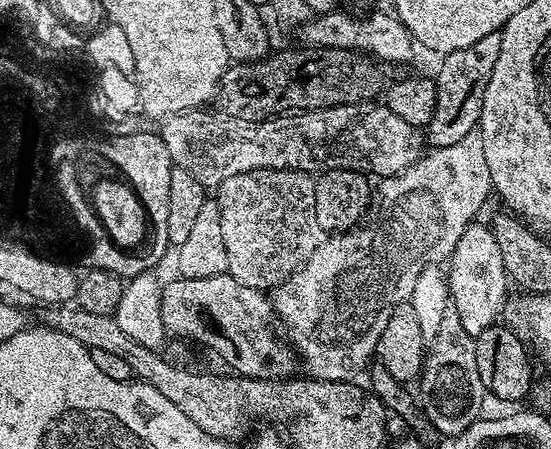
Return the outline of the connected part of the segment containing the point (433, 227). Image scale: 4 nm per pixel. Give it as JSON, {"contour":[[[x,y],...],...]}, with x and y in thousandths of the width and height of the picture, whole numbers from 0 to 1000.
{"contour":[[[866,292],[851,296],[844,303],[844,310],[837,310],[833,318],[824,318],[822,325],[784,330],[780,336],[770,339],[760,356],[739,376],[710,392],[697,392],[679,414],[673,432],[673,457],[666,463],[666,472],[659,477],[655,499],[650,506],[639,506],[586,532],[566,572],[544,592],[535,608],[525,610],[495,646],[497,704],[503,708],[510,733],[510,722],[514,722],[515,735],[512,733],[512,739],[517,744],[528,775],[535,780],[548,820],[552,813],[559,822],[552,824],[574,849],[635,849],[650,842],[650,831],[655,829],[657,833],[681,795],[681,775],[691,755],[691,737],[699,737],[699,719],[706,719],[706,702],[713,702],[713,693],[722,679],[735,679],[744,673],[750,639],[757,633],[764,604],[771,604],[775,590],[797,590],[817,575],[822,550],[829,550],[829,532],[837,532],[837,523],[844,523],[849,506],[868,486],[862,481],[868,479],[869,463],[877,457],[877,445],[887,434],[893,437],[893,430],[887,363],[880,363],[880,327],[877,325],[873,301]]]}

